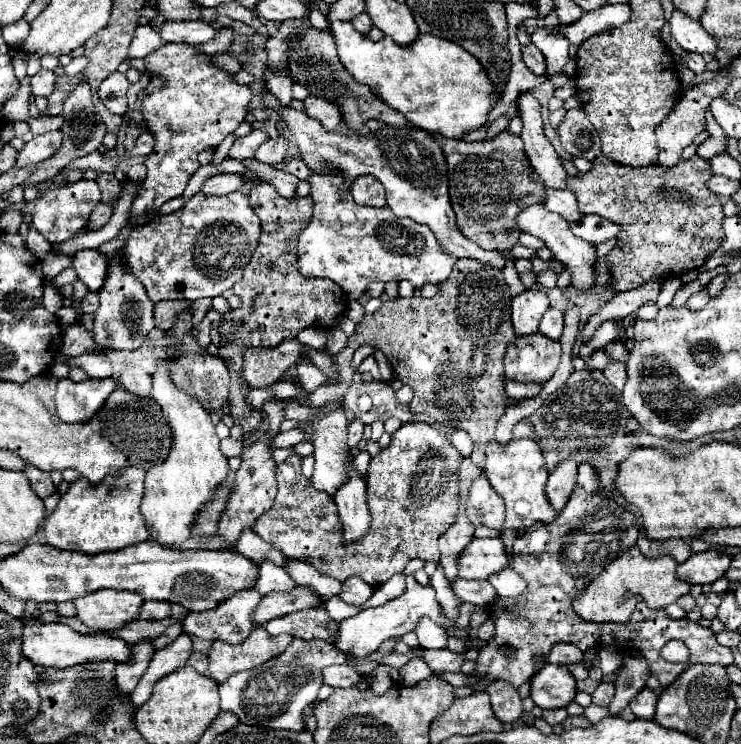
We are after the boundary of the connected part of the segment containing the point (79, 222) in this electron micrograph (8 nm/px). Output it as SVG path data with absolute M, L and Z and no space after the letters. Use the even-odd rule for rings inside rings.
M78 180L74 184L54 186L44 190L32 208L31 220L36 230L51 244L62 243L63 240L72 238L76 232L82 231L92 208L100 202L100 188L96 182L90 180Z

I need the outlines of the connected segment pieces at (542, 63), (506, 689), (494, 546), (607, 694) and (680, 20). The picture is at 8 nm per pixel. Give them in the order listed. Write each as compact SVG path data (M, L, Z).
M528 44L526 48L522 48L522 60L528 66L528 70L534 72L536 76L546 74L546 60L544 60L542 52L534 44Z
M496 682L496 684L490 684L486 692L490 694L492 710L500 722L510 724L522 716L522 700L516 688L504 682Z
M474 538L460 554L460 578L488 580L508 566L508 552L500 538Z
M600 682L600 686L596 688L596 692L592 694L592 702L596 706L608 706L610 700L614 698L614 692L616 692L616 686L610 684L610 682Z
M680 10L672 12L670 34L688 52L700 52L700 54L716 52L716 38L708 36L708 32L704 32L700 22L688 20L688 16L684 16Z

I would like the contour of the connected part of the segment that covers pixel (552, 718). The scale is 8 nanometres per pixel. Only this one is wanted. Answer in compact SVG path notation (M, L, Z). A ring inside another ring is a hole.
M558 708L558 710L544 710L542 718L544 718L550 726L556 726L556 724L562 724L562 722L568 718L568 714L566 714L566 708Z

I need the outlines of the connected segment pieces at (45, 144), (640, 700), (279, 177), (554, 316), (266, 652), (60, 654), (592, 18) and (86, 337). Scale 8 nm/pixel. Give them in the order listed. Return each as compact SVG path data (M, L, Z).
M46 132L42 136L34 136L34 140L26 142L26 146L18 152L16 166L24 168L30 164L38 164L46 158L50 158L62 144L62 134L60 132Z
M640 690L636 698L632 698L630 702L630 708L634 712L636 718L646 718L646 720L652 720L654 718L654 710L656 710L656 702L658 702L658 696L654 690Z
M244 160L242 164L248 166L248 168L252 168L262 182L272 184L280 192L280 196L284 196L284 198L296 198L296 186L300 182L296 176L292 176L292 174L288 174L284 170L272 168L268 164L260 164L258 160Z
M550 308L540 322L540 332L552 340L560 340L562 328L564 328L564 312Z
M254 628L238 646L216 640L212 642L212 650L208 654L210 676L220 684L240 670L248 670L276 658L290 642L290 636L270 636L266 628Z
M32 620L30 624L24 626L22 650L24 656L28 656L28 660L32 660L34 664L52 668L70 668L86 662L130 662L132 644L104 632L80 634L64 624L42 624L40 620Z
M610 4L604 8L598 8L596 12L586 12L576 24L570 24L570 28L556 26L554 30L562 36L568 36L572 44L582 44L584 40L610 30L618 28L624 22L630 20L630 6L628 4Z
M72 324L72 326L64 328L62 344L60 344L62 354L80 356L80 354L90 354L92 350L100 350L100 348L96 348L92 334L82 324Z

